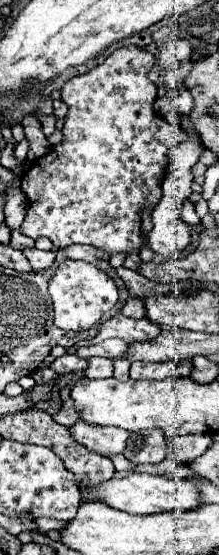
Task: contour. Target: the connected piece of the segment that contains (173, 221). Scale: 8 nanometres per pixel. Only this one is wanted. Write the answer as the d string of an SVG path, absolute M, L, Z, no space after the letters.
M184 141L180 145L176 145L174 149L168 151L168 167L165 173L164 181L162 182L162 199L160 203L156 205L156 209L152 211L152 223L154 223L154 229L150 231L150 247L154 253L162 253L164 257L170 257L172 253L176 251L182 251L190 245L190 229L186 227L186 223L182 221L182 203L184 199L190 197L192 189L192 165L198 161L200 153L202 153L202 145L198 145L196 141Z

